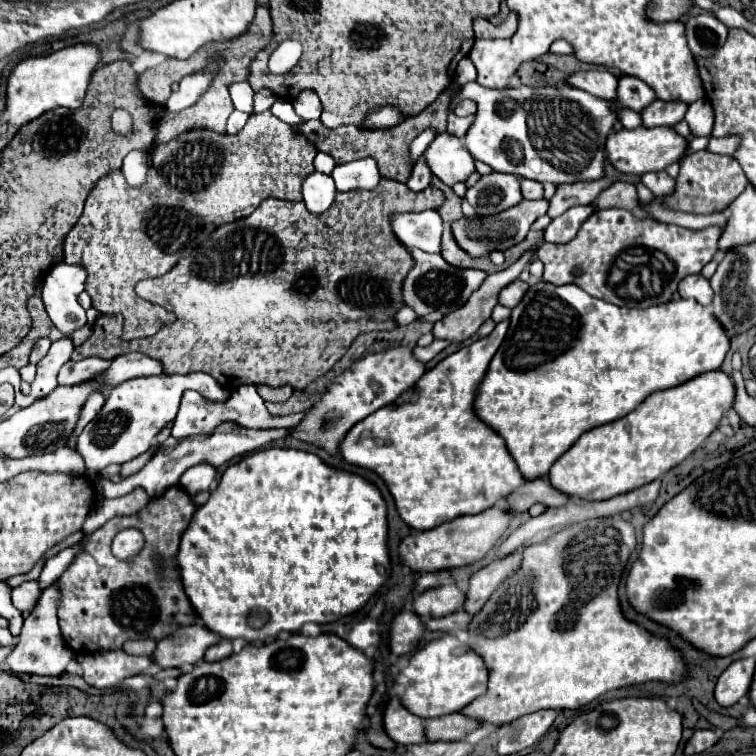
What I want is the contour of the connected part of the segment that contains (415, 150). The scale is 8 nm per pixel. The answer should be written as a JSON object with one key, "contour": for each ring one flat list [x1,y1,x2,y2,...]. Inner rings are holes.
{"contour":[[426,129,422,135,418,135,412,143,410,143,410,165,414,167,420,159,420,155,426,151,428,143,432,143,432,139,436,137,436,131,434,129]]}

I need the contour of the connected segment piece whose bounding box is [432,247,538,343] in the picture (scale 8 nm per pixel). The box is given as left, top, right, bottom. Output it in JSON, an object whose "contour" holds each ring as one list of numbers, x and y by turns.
{"contour":[[532,247,528,253,524,253,524,255,522,255,514,265,510,265,508,269,502,269,502,271,498,271,498,273,488,275,488,277,484,279,484,283,482,283,482,285,480,285,480,287,470,295,470,299,468,299,460,309,448,313,444,319,440,319,440,321,434,323,432,335,438,337,438,339,452,341,452,343,462,343,462,341,470,339,470,337,478,331,478,327,480,327,486,319,490,319,490,313,492,313,494,305,498,305,498,293,500,293,506,285,510,285,512,281,518,279,518,275,520,275,520,273,522,273,530,263,532,263,532,259,536,257,536,251,538,251,538,247]]}

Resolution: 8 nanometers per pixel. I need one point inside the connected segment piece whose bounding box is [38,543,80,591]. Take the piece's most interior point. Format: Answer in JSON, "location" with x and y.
{"location":[53,569]}

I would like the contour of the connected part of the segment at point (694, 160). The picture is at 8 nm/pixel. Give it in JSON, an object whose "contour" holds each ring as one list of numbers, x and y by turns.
{"contour":[[698,151,698,153,686,155,680,161,680,175,676,179,676,191,674,195,664,197,664,201,670,209,678,209,684,213,714,213,714,211,726,209,732,203,732,199,736,199,746,189,746,185,748,185,748,179,732,157]]}

